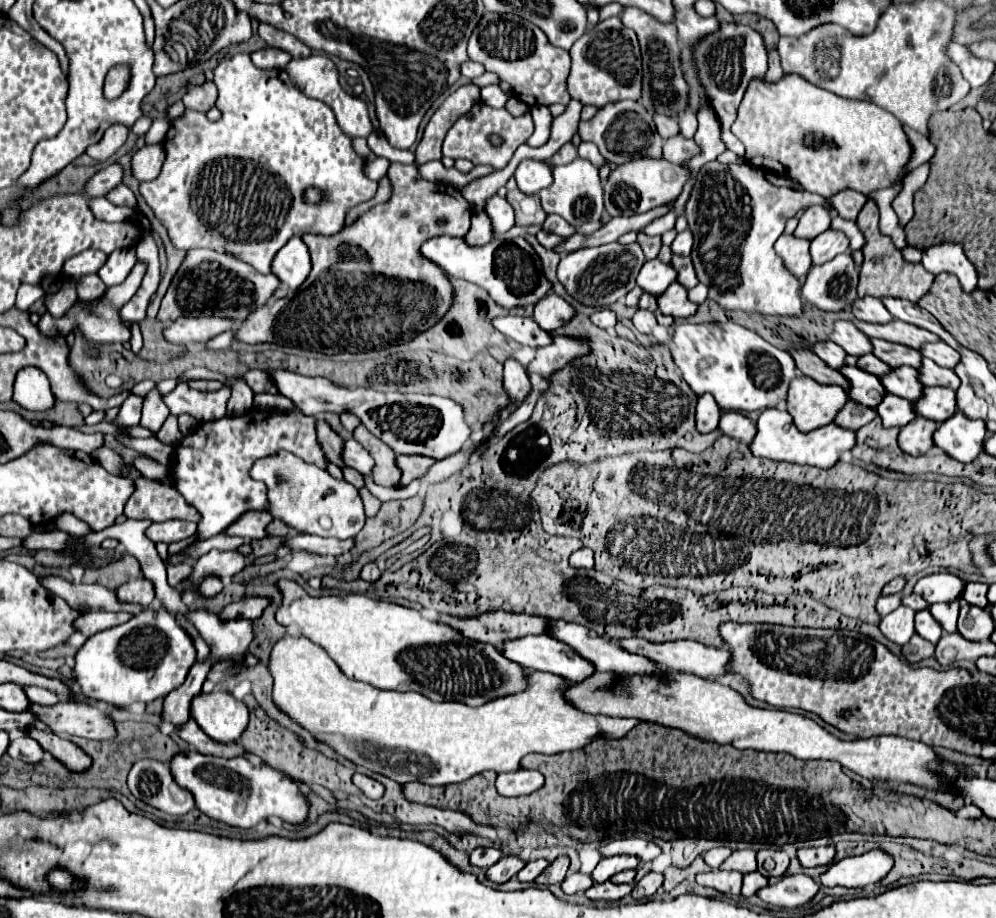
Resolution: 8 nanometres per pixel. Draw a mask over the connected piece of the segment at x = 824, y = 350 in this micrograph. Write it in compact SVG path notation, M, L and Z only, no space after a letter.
M827 340L827 342L815 342L811 350L813 350L829 368L839 370L839 368L845 364L845 356L847 356L847 354L845 354L837 344L833 344L831 340Z

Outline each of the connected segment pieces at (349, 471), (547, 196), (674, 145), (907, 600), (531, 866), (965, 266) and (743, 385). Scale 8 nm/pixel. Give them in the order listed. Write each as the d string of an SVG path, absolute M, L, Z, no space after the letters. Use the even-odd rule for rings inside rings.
M342 468L344 480L354 485L358 490L364 487L364 480L362 475L353 468Z
M577 158L565 166L557 166L553 168L553 184L539 192L539 200L545 214L559 214L575 228L585 222L595 222L603 212L603 188L599 170L583 158Z
M681 134L671 136L663 144L663 158L675 164L683 164L683 160L689 160L691 156L695 156L695 152L699 152L699 146L695 144L695 140L687 140Z
M915 594L903 596L903 598L901 598L901 604L903 604L903 606L909 606L909 608L913 608L915 612L919 612L919 610L927 608L927 602L925 602L921 596L915 596Z
M531 860L529 864L525 864L525 868L517 874L517 878L521 880L521 882L535 882L535 878L545 870L549 866L549 862L547 860Z
M939 244L935 248L927 248L927 252L923 252L921 264L931 274L939 272L955 274L967 294L971 294L977 288L975 266L967 260L961 244Z
M733 322L731 324L693 324L693 330L691 326L679 326L677 346L673 346L673 362L677 364L677 368L683 370L683 378L695 394L709 392L717 400L721 410L733 410L733 412L775 408L779 400L787 398L789 382L795 378L795 362L785 350L775 348L773 344L765 342L755 332Z

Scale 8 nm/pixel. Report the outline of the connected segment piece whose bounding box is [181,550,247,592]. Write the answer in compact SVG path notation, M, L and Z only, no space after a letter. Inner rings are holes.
M211 550L207 554L203 554L193 568L193 574L183 582L183 590L181 592L191 592L191 588L195 588L195 580L201 580L201 576L207 572L215 572L215 576L219 578L231 578L237 572L241 572L247 566L247 558L233 550L233 552L221 552L221 550Z

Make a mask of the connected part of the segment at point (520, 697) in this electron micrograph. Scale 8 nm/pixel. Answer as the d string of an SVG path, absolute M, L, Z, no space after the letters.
M283 636L271 650L269 674L273 676L273 702L285 712L293 722L303 726L315 740L331 746L339 756L363 766L371 772L383 774L399 784L405 782L427 782L429 786L457 784L485 770L495 772L515 772L519 770L519 760L529 752L539 754L559 754L565 750L577 750L587 746L597 736L621 738L639 720L623 720L609 716L585 714L563 700L563 688L567 680L559 680L549 672L527 672L527 688L513 696L503 696L491 700L479 708L471 708L459 702L433 702L417 692L387 692L377 690L365 682L351 680L339 672L335 662L311 640L299 636Z

